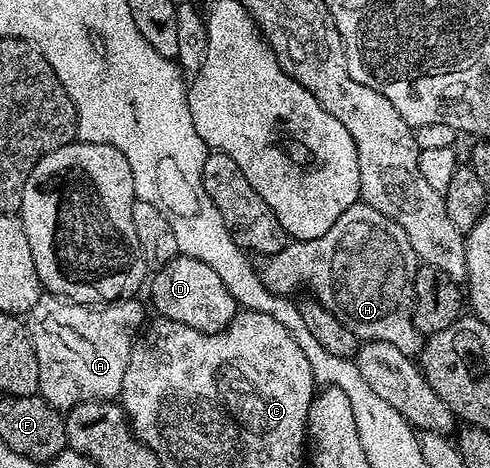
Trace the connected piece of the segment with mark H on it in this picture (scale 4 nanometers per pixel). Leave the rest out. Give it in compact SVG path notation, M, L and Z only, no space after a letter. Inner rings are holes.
M358 200L323 236L315 240L293 240L279 252L262 257L259 262L261 283L272 294L293 296L300 286L306 286L324 310L330 310L361 342L390 342L399 352L410 356L421 353L423 335L413 322L413 287L417 281L419 259L407 232L383 212Z

